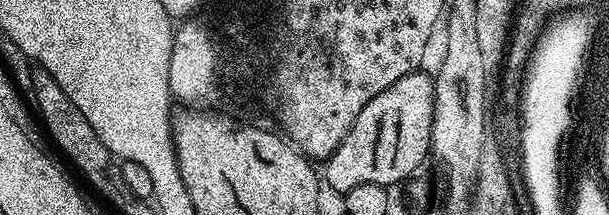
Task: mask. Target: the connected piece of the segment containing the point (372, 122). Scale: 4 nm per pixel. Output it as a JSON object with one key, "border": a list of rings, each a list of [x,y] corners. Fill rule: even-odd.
{"border":[[[416,71],[397,79],[381,95],[377,95],[361,109],[354,120],[353,127],[346,133],[342,143],[326,160],[323,170],[324,182],[342,195],[362,183],[377,183],[393,187],[397,181],[408,180],[411,174],[430,154],[433,121],[433,99],[435,98],[435,79],[430,72]]]}

